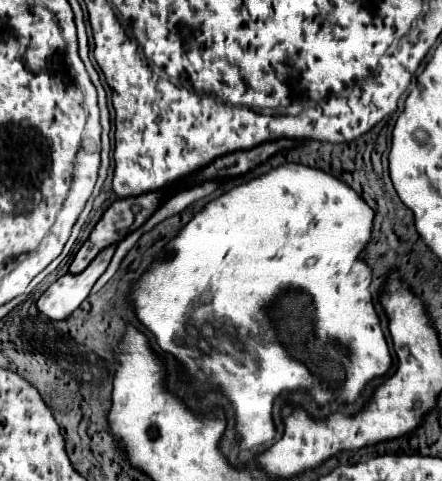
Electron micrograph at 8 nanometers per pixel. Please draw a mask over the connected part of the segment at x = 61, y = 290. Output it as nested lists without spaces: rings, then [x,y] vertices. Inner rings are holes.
[[[108,245],[94,257],[94,261],[82,273],[78,273],[78,275],[66,273],[54,285],[50,285],[36,303],[40,313],[44,313],[46,317],[50,317],[54,321],[62,321],[74,309],[78,309],[80,303],[88,297],[88,293],[94,287],[94,283],[98,281],[98,277],[106,271],[114,251],[116,251],[116,245]]]

